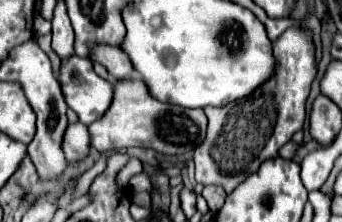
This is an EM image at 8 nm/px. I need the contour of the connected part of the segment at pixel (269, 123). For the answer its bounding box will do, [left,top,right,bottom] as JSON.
[195,27,317,193]

